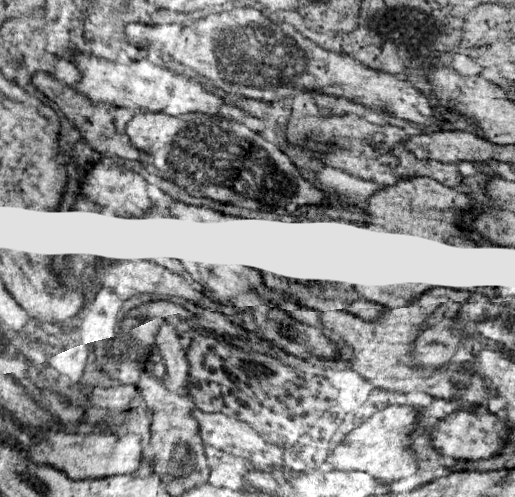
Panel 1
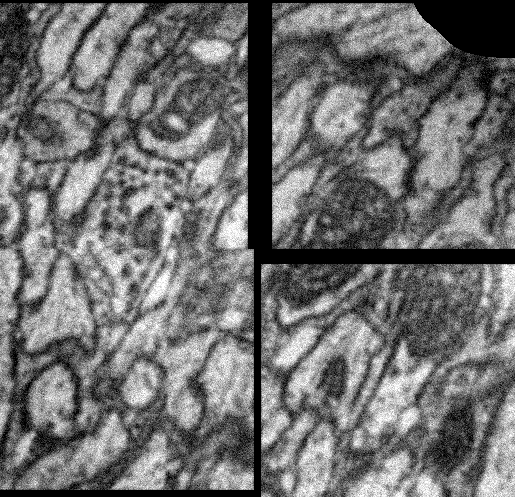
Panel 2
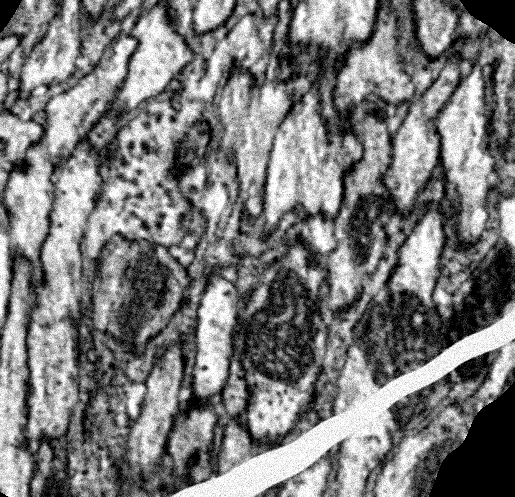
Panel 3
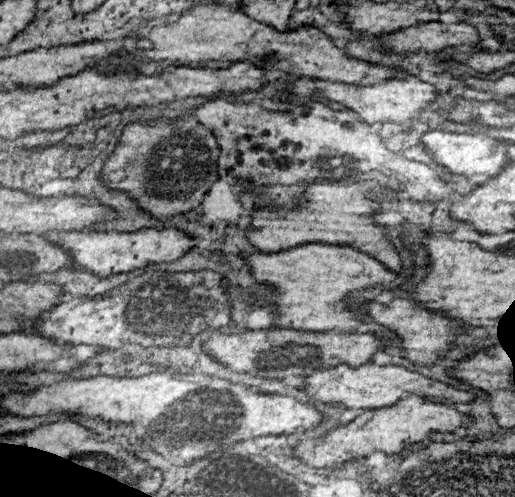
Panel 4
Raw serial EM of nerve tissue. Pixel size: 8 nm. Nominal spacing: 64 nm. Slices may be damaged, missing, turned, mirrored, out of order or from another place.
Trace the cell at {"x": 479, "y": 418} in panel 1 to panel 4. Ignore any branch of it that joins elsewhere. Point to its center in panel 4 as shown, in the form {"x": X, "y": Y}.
{"x": 465, "y": 154}

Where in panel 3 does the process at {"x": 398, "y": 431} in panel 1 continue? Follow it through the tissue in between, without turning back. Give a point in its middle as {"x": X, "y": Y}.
{"x": 161, "y": 51}

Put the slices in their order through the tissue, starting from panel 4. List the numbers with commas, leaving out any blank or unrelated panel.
4, 3, 2, 1

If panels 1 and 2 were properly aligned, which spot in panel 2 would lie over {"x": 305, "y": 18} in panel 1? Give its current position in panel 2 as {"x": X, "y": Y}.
{"x": 471, "y": 356}

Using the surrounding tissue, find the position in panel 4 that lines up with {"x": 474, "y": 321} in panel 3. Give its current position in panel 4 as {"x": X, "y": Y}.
{"x": 243, "y": 484}

